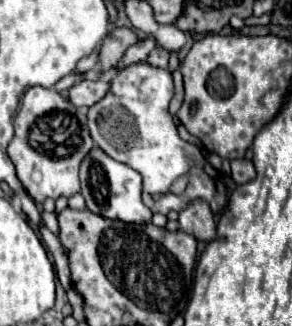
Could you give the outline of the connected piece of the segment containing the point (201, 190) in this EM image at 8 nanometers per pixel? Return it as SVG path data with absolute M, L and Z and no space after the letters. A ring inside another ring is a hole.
M137 62L121 68L111 78L111 88L105 98L89 108L91 138L113 160L135 168L143 176L143 200L151 212L181 212L181 208L185 208L189 200L201 198L209 202L213 214L217 214L227 204L227 196L219 194L215 180L209 172L203 170L203 164L207 164L207 160L201 148L179 138L177 126L173 124L173 118L169 114L171 96L173 78L169 70L155 68L147 62ZM183 174L189 176L185 192L179 196L169 194L169 186Z

